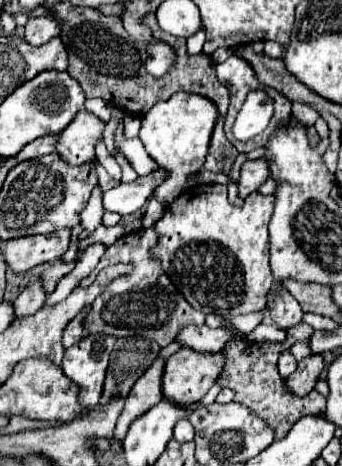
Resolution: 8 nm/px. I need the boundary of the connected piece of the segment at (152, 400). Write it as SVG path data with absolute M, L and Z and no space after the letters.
M158 357L158 361L154 361L154 365L150 365L150 369L146 369L146 373L130 389L130 393L126 397L124 411L122 411L122 415L118 417L118 423L116 423L116 431L114 431L116 441L122 441L132 419L140 417L144 411L148 411L152 405L156 405L162 399L162 369L164 369L164 363L166 363L166 359Z

